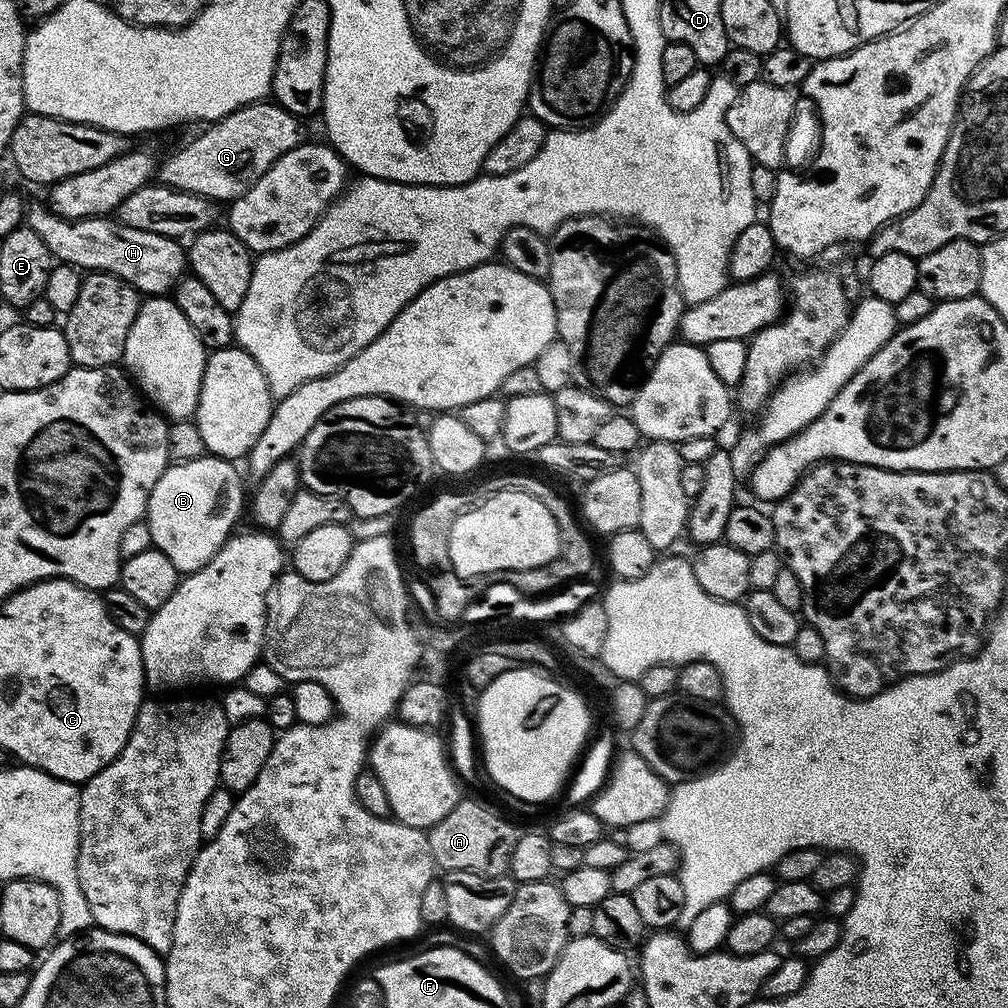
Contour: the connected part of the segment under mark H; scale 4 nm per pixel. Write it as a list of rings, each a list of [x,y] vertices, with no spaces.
[[[41,204],[27,209],[26,226],[46,242],[46,250],[50,250],[53,261],[70,264],[85,273],[109,272],[149,297],[171,293],[183,279],[188,268],[188,254],[177,237],[134,230],[134,226],[126,226],[119,218],[108,216],[67,220]]]

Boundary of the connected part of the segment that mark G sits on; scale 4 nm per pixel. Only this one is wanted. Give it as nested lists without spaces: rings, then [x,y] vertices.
[[[257,102],[234,110],[221,120],[209,123],[201,136],[196,136],[173,156],[161,159],[158,180],[167,188],[177,188],[190,194],[205,196],[213,202],[237,200],[282,154],[302,143],[301,117],[287,112],[275,102]]]

